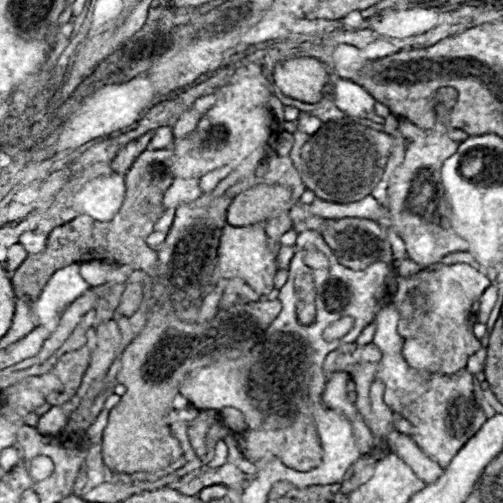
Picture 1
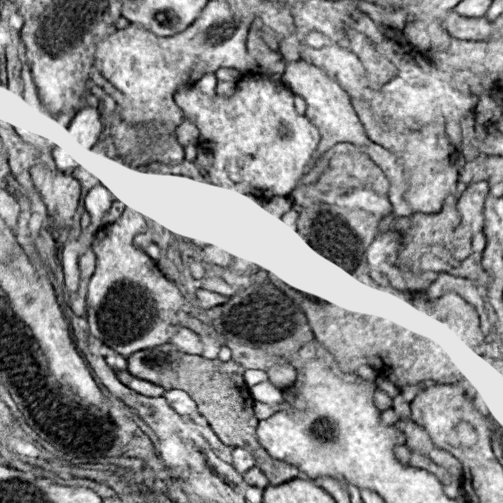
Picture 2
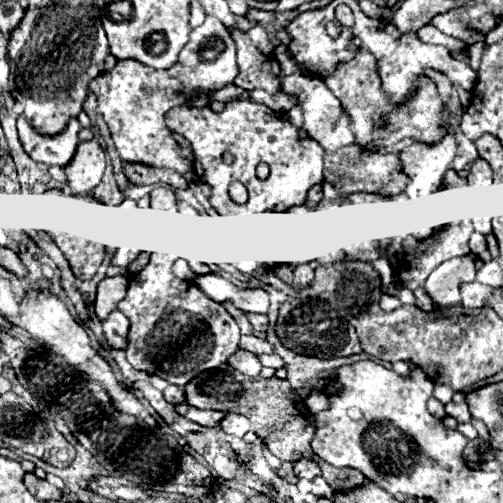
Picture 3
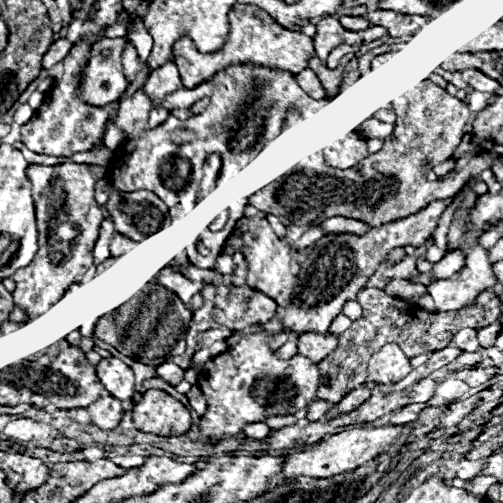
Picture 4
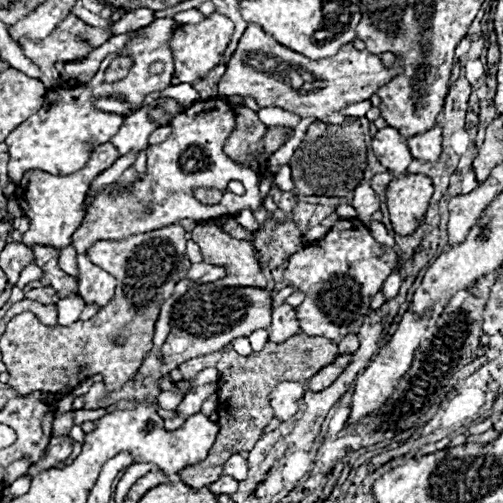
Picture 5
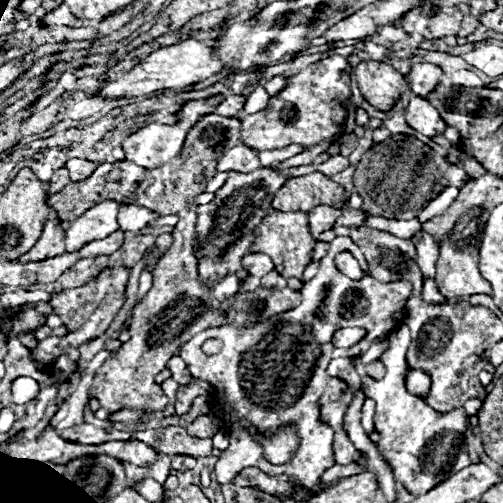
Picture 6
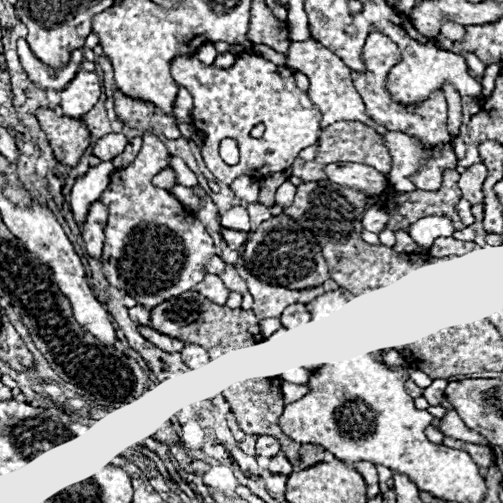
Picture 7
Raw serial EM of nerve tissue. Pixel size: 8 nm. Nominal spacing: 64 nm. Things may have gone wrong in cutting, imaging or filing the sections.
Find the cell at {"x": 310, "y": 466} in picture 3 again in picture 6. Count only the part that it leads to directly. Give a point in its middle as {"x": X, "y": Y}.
{"x": 78, "y": 170}

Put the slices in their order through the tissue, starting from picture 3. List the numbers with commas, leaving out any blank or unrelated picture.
3, 7, 2, 5, 4, 1, 6

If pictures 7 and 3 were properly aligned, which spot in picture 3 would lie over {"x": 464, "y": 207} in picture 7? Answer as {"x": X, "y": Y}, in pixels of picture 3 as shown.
{"x": 481, "y": 247}

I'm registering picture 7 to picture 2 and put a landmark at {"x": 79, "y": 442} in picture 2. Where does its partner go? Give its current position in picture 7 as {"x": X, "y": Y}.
{"x": 98, "y": 387}

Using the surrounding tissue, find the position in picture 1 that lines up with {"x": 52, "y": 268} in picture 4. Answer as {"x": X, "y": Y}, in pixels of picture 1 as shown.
{"x": 424, "y": 163}

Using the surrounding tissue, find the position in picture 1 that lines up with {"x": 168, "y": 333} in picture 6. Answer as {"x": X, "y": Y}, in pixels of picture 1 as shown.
{"x": 162, "y": 374}

